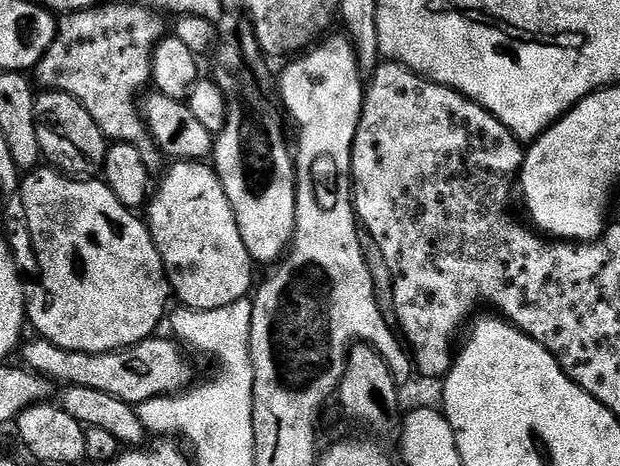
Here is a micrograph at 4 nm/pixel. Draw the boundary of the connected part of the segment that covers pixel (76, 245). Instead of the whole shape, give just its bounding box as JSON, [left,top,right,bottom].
[18,167,172,353]

